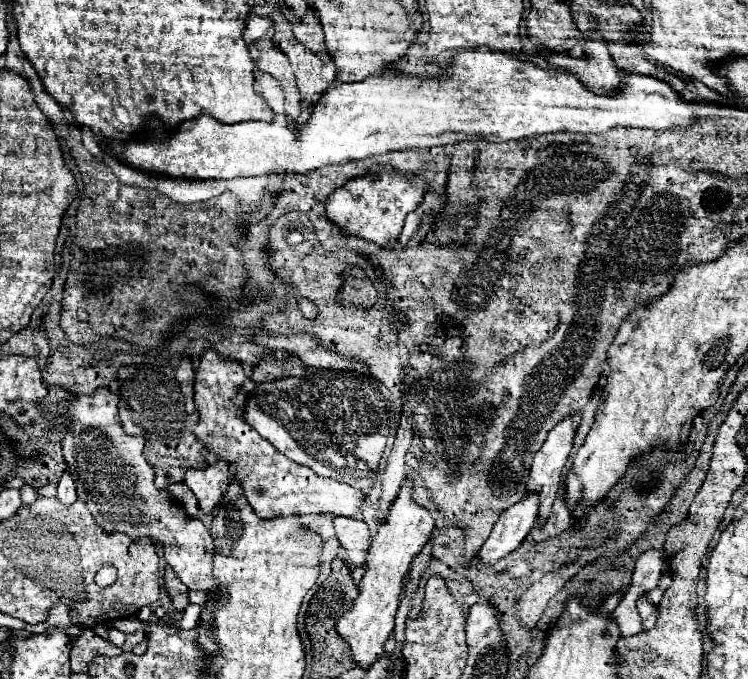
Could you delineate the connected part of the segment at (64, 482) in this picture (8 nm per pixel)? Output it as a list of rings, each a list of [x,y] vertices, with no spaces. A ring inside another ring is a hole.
[[[64,472],[60,484],[58,484],[58,500],[64,504],[64,506],[72,506],[74,504],[74,480],[70,476],[70,472]]]

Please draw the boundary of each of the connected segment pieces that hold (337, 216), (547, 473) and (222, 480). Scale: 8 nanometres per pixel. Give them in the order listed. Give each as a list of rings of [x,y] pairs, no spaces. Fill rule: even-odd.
[[[386,168],[382,172],[352,178],[342,188],[334,190],[326,200],[326,216],[348,236],[364,238],[380,248],[392,248],[402,232],[406,214],[418,208],[424,192],[426,184],[422,180],[412,180],[404,172]]]
[[[568,416],[568,420],[562,420],[550,434],[544,446],[536,452],[528,476],[528,494],[540,494],[540,506],[538,506],[538,524],[548,520],[550,508],[556,500],[562,472],[566,466],[566,460],[572,450],[576,428],[574,428],[574,416]]]
[[[214,462],[200,470],[190,468],[184,480],[184,484],[194,492],[202,514],[210,514],[216,510],[224,494],[226,482],[228,482],[228,464],[220,464],[220,462]]]

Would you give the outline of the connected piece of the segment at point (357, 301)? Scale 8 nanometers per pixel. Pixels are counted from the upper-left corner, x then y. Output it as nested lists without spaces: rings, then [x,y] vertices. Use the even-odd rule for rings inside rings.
[[[350,268],[342,286],[342,304],[356,308],[372,308],[378,300],[378,292],[360,268]]]

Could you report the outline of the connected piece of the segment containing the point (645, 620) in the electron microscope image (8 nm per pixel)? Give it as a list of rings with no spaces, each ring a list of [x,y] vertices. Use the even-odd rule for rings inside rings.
[[[640,596],[638,602],[636,602],[636,608],[638,608],[638,614],[640,614],[640,618],[642,618],[642,630],[654,628],[656,604],[652,604],[652,602],[648,602],[644,596]]]

